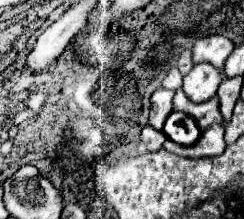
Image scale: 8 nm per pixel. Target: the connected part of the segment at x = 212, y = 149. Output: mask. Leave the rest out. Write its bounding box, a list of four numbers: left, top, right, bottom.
[164,124,226,158]

